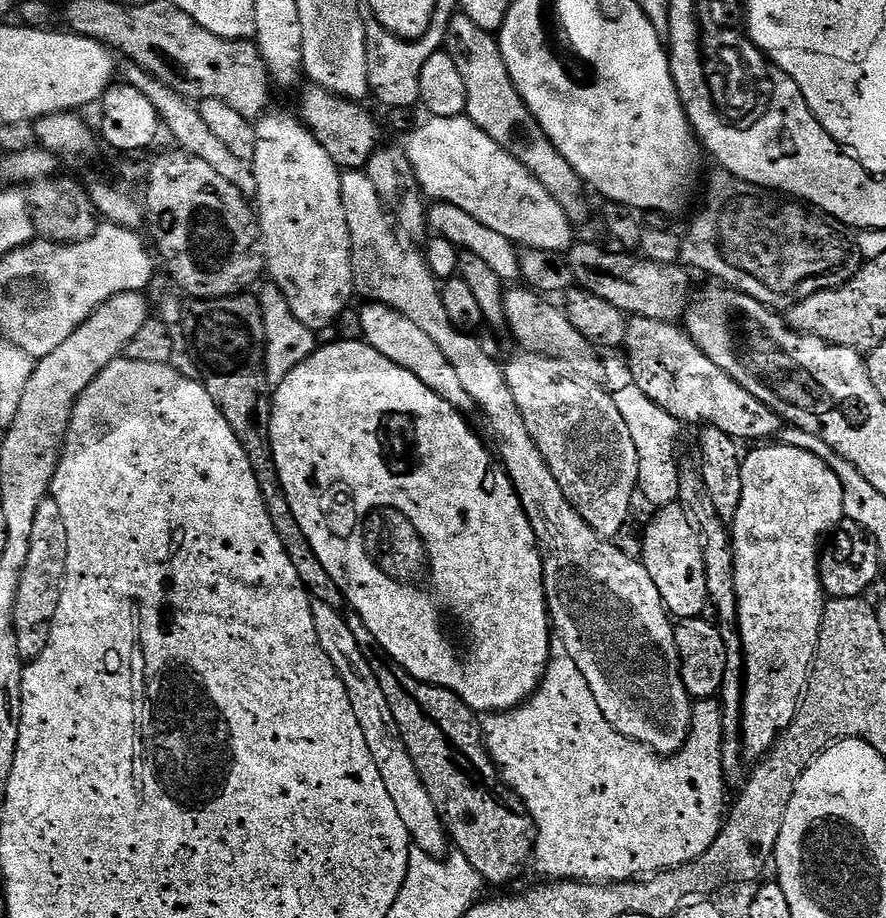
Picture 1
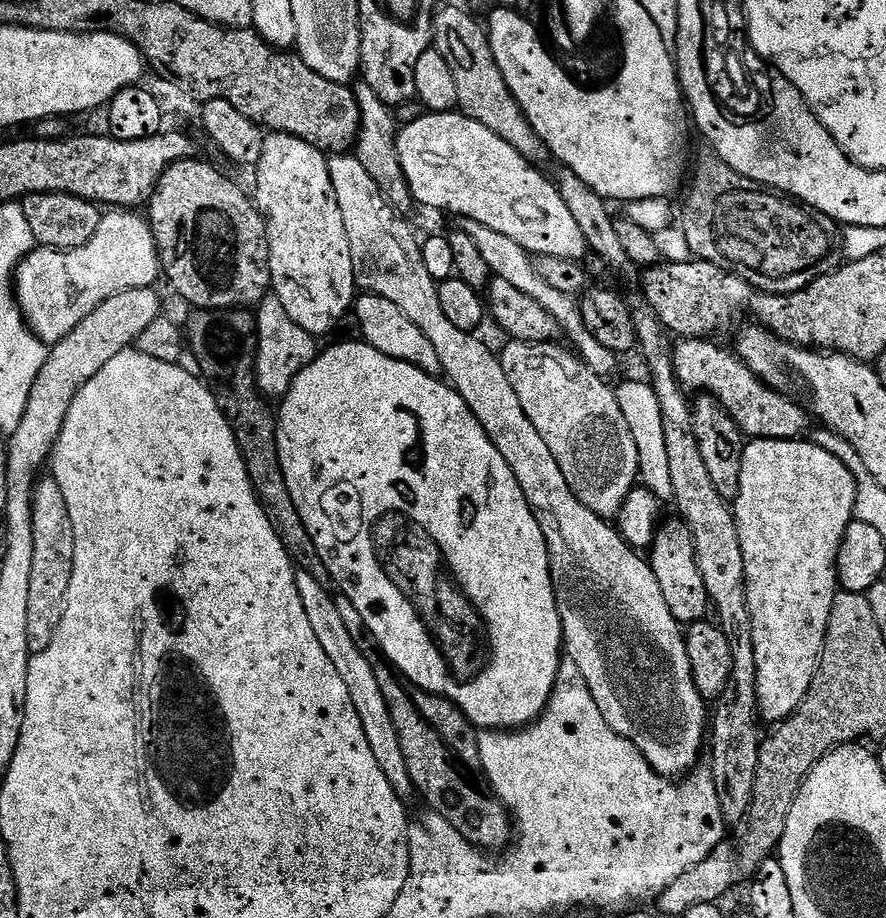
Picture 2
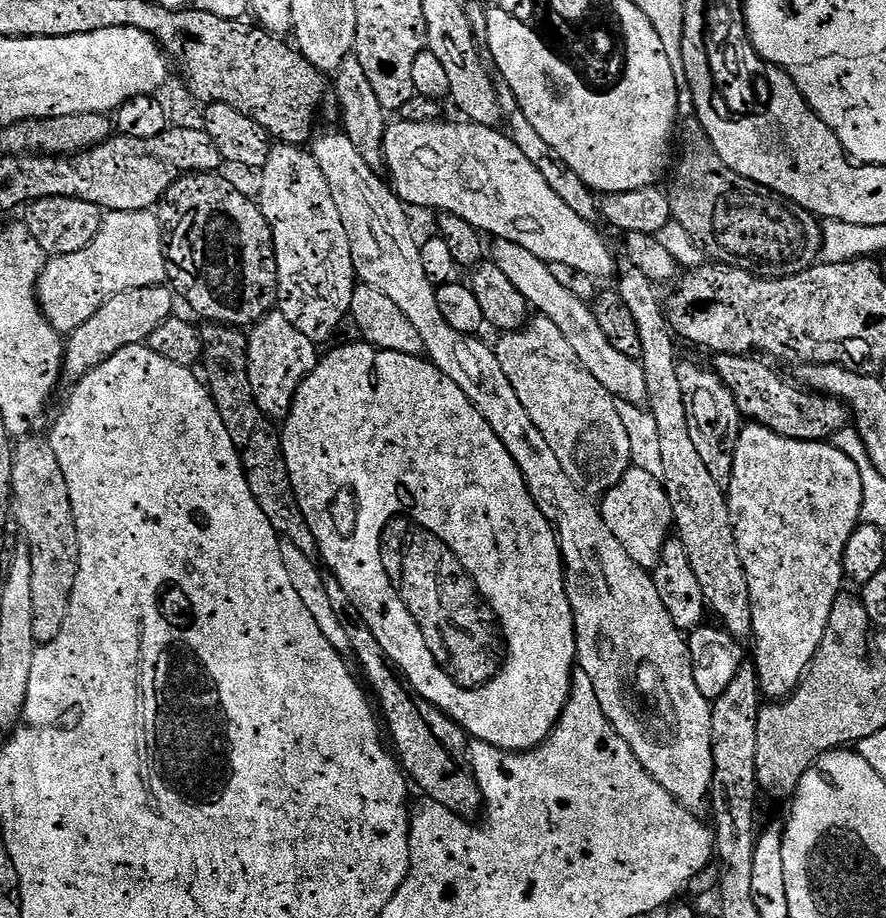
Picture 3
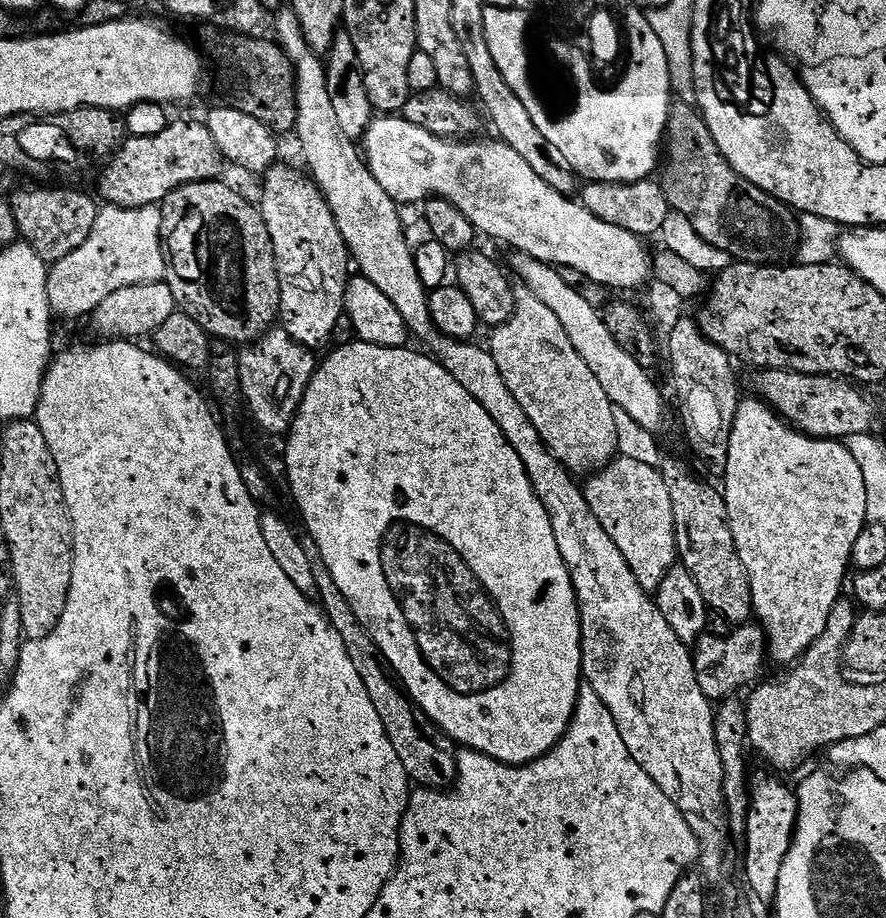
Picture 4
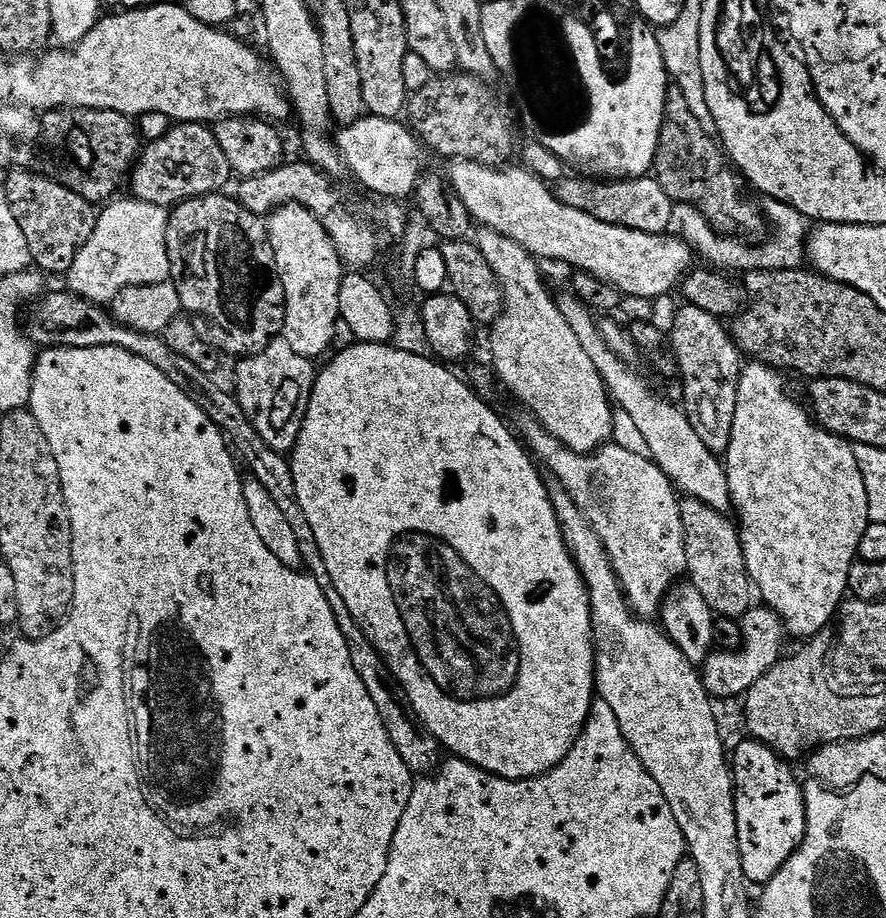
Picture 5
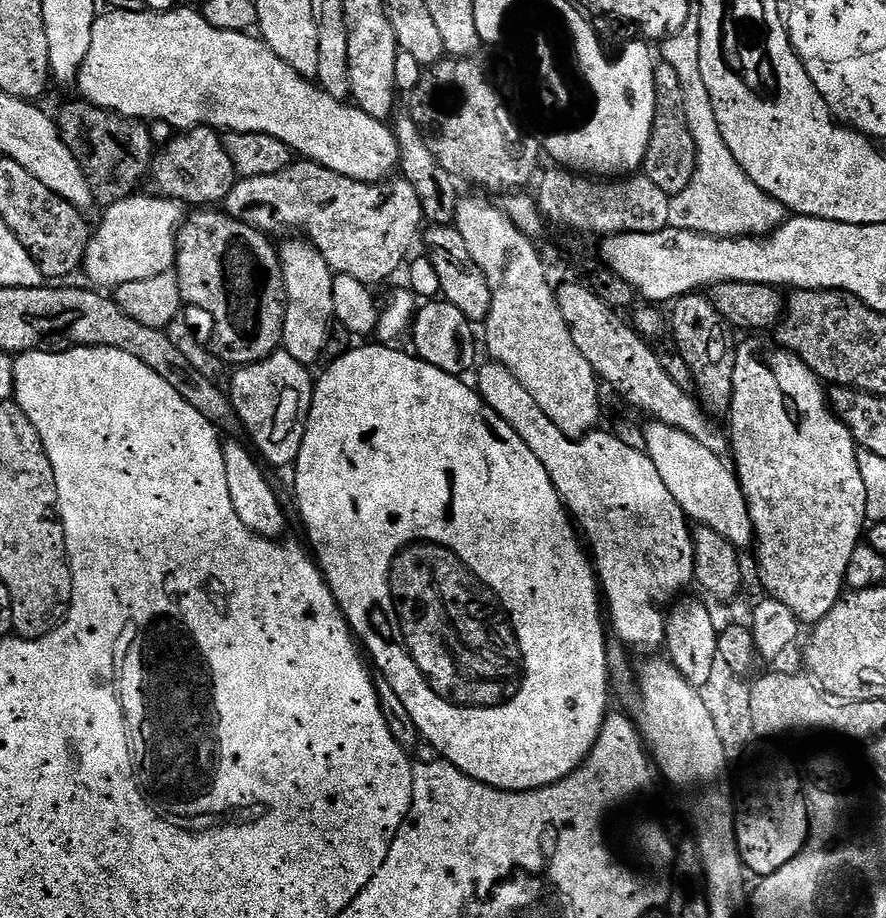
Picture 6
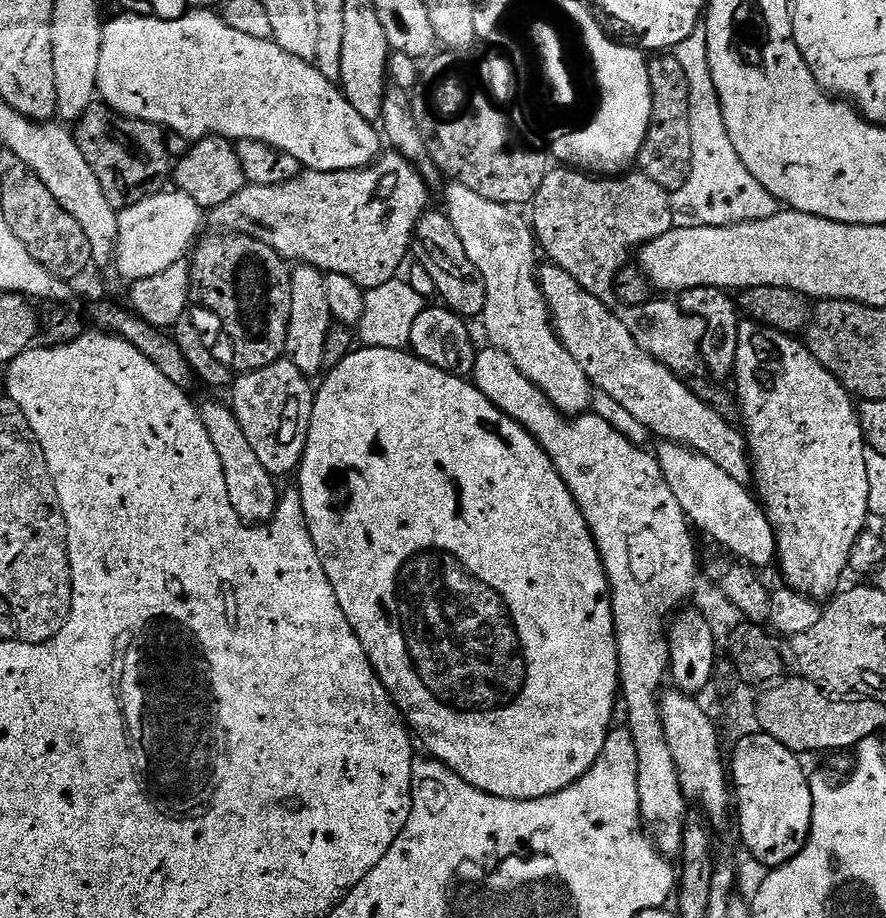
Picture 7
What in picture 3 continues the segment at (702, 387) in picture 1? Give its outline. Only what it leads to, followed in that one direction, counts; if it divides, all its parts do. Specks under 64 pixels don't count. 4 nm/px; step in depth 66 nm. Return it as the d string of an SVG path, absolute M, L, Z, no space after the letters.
M748 354L717 355L715 360L714 371L720 377L720 381L728 387L730 394L734 394L734 402L745 421L766 426L774 430L774 434L782 434L782 438L806 442L831 441L835 432L849 427L850 409L847 404L843 404L835 396L809 391L791 379L783 380L771 368L773 367L771 363L760 358L753 358Z

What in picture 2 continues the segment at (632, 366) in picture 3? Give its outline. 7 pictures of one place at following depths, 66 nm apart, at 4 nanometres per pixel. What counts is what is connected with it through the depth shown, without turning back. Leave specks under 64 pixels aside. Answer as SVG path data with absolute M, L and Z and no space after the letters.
M461 219L458 228L474 240L474 246L478 246L482 258L486 258L488 271L495 279L510 282L510 286L522 290L522 294L526 294L529 298L534 298L534 302L538 302L538 306L542 306L542 310L546 310L546 314L550 314L554 322L558 322L561 333L565 337L568 335L567 343L574 349L583 367L591 370L595 376L611 377L610 374L615 370L618 361L617 355L606 346L602 346L596 335L586 328L580 317L577 297L562 294L562 290L554 290L554 286L542 282L542 278L538 278L535 259L522 246L518 246L518 242L506 238L506 234L498 234L498 230L490 230L490 226L482 226L473 220Z

